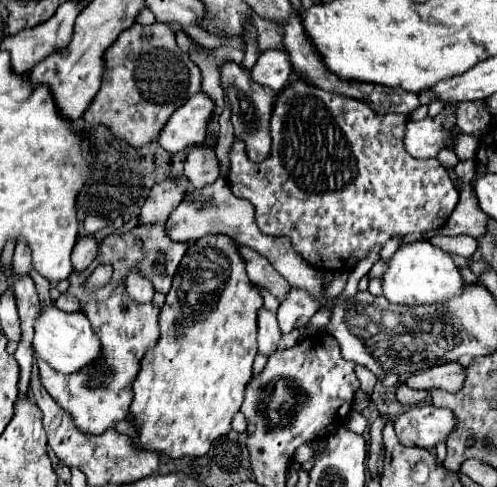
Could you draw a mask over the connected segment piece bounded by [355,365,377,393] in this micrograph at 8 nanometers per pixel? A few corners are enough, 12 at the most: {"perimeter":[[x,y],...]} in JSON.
{"perimeter":[[355,365],[361,389],[371,393],[377,379],[365,369],[365,365]]}

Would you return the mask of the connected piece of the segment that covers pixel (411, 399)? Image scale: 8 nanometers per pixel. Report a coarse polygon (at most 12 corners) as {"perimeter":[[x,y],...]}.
{"perimeter":[[407,385],[397,387],[397,401],[417,405],[425,401],[427,391],[415,391]]}

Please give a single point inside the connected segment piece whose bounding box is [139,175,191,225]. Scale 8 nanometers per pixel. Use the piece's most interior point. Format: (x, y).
(165, 196)

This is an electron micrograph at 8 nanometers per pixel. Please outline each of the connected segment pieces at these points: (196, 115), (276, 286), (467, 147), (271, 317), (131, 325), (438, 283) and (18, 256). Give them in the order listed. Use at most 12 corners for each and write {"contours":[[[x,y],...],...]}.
{"contours":[[[197,93],[159,135],[169,153],[205,141],[215,103]],[[241,245],[247,275],[279,301],[291,285],[265,257]],[[461,133],[453,151],[459,161],[473,159],[477,137]],[[259,311],[259,353],[269,357],[281,337],[275,313]],[[121,285],[85,315],[105,357],[41,381],[81,433],[129,415],[139,361],[159,337],[157,305]],[[427,239],[389,259],[383,295],[397,305],[443,305],[465,279],[455,255]],[[19,241],[13,257],[13,273],[25,277],[31,271],[31,251]]]}

